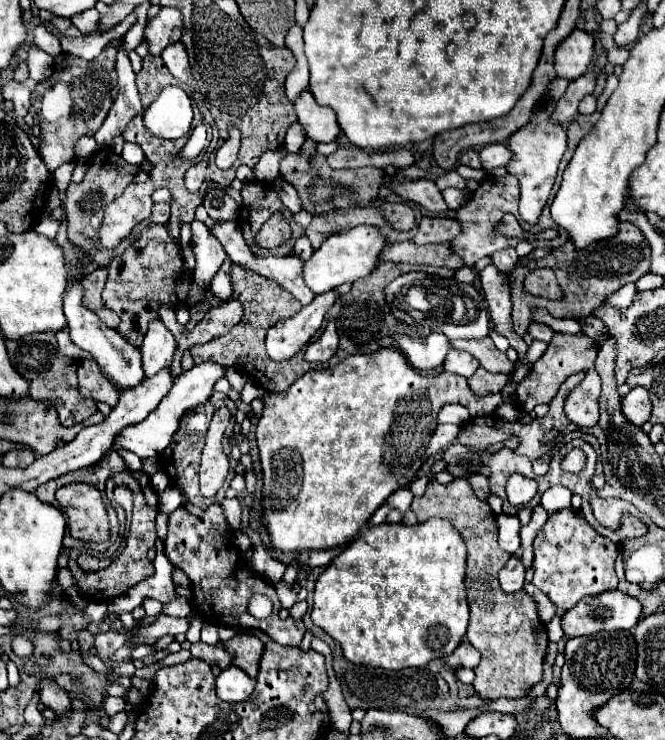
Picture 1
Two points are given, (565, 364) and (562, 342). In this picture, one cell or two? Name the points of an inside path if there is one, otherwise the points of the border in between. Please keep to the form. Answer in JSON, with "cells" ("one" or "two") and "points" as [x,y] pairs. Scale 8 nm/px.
{"cells":"one","points":[[569,353]]}

